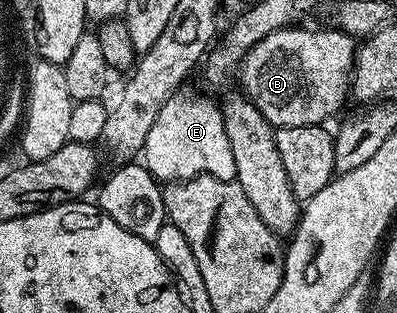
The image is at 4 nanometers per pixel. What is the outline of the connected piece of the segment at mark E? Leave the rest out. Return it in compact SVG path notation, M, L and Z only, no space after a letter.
M179 89L170 95L156 121L152 121L152 129L148 129L148 137L140 152L144 166L159 181L195 179L198 175L234 179L236 161L232 158L232 145L228 145L221 106L186 90Z

